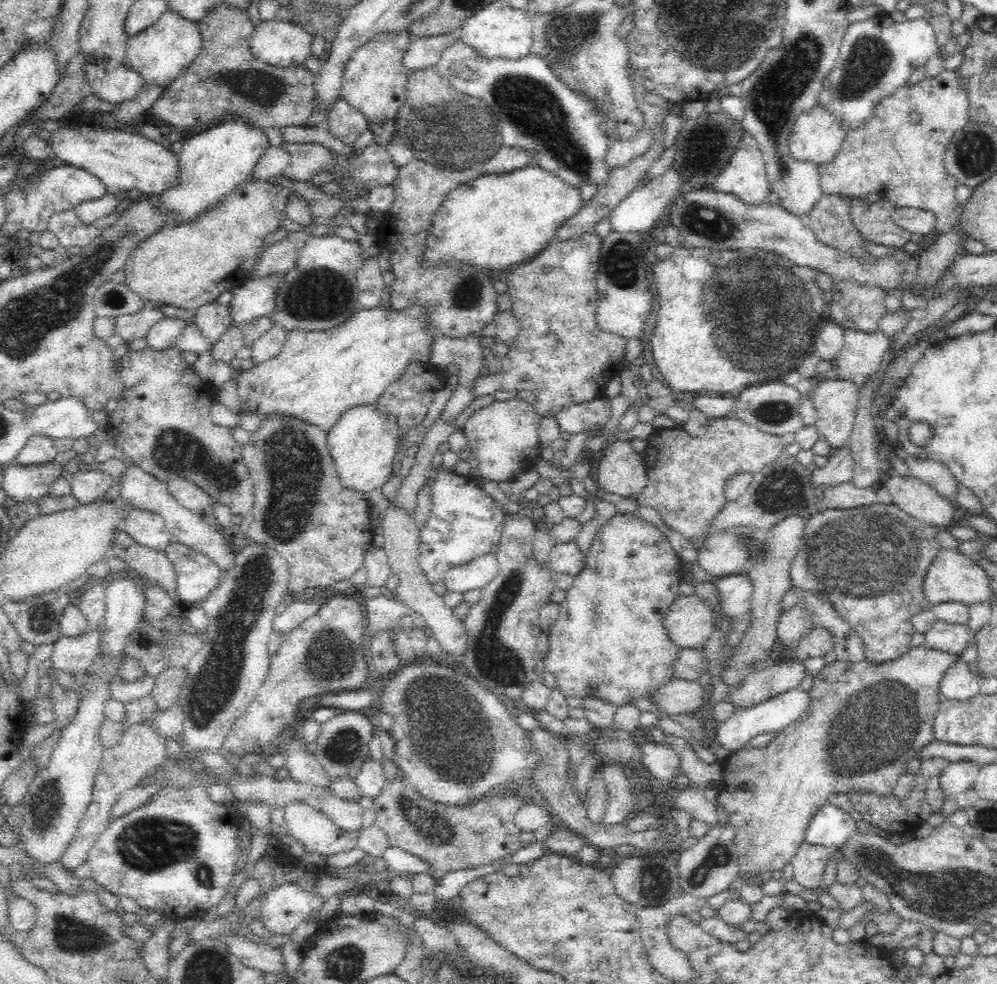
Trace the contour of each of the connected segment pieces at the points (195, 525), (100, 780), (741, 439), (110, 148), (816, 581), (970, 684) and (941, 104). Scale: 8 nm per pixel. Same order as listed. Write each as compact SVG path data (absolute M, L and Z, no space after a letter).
M133 464L126 467L119 484L120 498L132 501L135 507L142 511L153 512L163 518L165 527L173 542L207 556L222 572L232 568L236 558L235 548L233 548L234 541L228 541L228 538L220 532L220 527L208 524L196 511L192 511L180 503L168 491L166 481L153 477L144 472L138 465Z
M144 721L129 728L124 728L122 740L117 746L103 748L102 762L100 762L100 768L98 768L98 774L96 774L91 802L88 804L82 820L78 822L78 830L76 830L74 838L69 842L68 848L59 860L59 863L66 870L72 871L84 862L88 851L105 830L118 798L124 792L137 787L146 772L149 772L154 765L158 765L162 760L165 760L168 756L168 740L168 738L162 737L160 733L154 731L149 726L149 722Z
M735 416L724 417L719 419L713 419L708 426L708 430L699 437L690 435L689 431L682 426L676 427L664 427L663 429L655 429L654 432L647 438L647 446L644 450L645 455L645 465L648 475L648 480L646 486L638 493L636 497L637 503L639 506L650 506L654 508L656 512L660 515L660 518L666 526L670 529L673 529L676 532L679 532L682 537L684 537L688 542L692 542L694 538L707 538L708 530L710 530L711 520L720 512L720 509L723 507L723 504L726 504L726 499L724 496L724 490L727 486L728 480L734 478L734 476L748 473L749 475L755 472L758 472L761 468L772 464L775 460L778 460L780 456L784 454L784 444L780 441L781 436L771 435L766 432L762 432L749 424L744 424L740 419L737 419Z
M102 123L60 126L50 132L46 146L52 156L91 172L105 184L106 193L112 196L136 189L142 192L142 198L148 199L168 188L177 174L177 155L172 150L136 133L102 127Z
M876 502L858 508L823 509L818 516L807 519L804 542L789 566L791 584L801 590L822 593L826 600L832 600L833 607L862 641L866 661L882 664L894 660L910 648L910 640L915 633L909 621L910 615L933 606L926 602L921 582L930 559L942 548L935 538L937 530L930 523L900 510L894 503L882 505Z
M958 659L944 674L940 684L940 700L970 700L979 693L981 680L970 669L970 664Z
M944 69L938 76L934 78L924 78L914 85L904 85L896 91L894 96L890 96L876 107L874 116L866 124L862 124L858 128L851 130L842 141L840 150L833 156L831 161L826 164L817 165L820 175L821 191L824 195L836 195L840 197L853 196L853 197L866 197L871 192L876 193L877 196L890 199L897 208L914 207L921 208L934 213L935 216L935 233L942 234L946 232L952 225L958 223L959 214L962 210L962 205L955 199L954 192L956 187L959 186L956 177L948 173L947 168L944 166L943 158L947 151L947 146L950 144L952 137L958 132L966 123L969 122L968 116L968 97L965 90L959 85L956 73Z

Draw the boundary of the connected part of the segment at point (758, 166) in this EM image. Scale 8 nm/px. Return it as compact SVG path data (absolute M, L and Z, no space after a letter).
M742 131L732 156L712 186L716 192L734 195L746 203L768 203L770 188L765 162L756 139Z

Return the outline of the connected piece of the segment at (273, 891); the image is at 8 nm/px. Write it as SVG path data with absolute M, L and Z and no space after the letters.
M284 882L271 888L263 898L259 921L272 934L290 936L295 928L313 912L318 912L325 899L318 893L310 893L298 883Z

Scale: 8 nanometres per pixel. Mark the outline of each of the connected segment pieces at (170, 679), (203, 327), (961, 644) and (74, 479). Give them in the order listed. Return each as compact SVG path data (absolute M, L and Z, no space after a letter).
M178 667L165 668L155 676L154 688L150 690L150 698L158 710L164 710L176 704L184 677L183 669Z
M214 301L196 308L194 323L211 344L216 344L222 338L222 334L227 333L232 326L228 306L222 306Z
M936 619L931 627L924 633L925 644L928 647L937 648L937 649L946 649L956 655L961 656L961 652L964 650L964 647L972 640L975 640L975 631L970 629L968 625L963 624L950 624L941 620Z
M82 466L69 479L71 495L78 503L87 503L96 497L103 497L113 484L112 476L104 471Z

